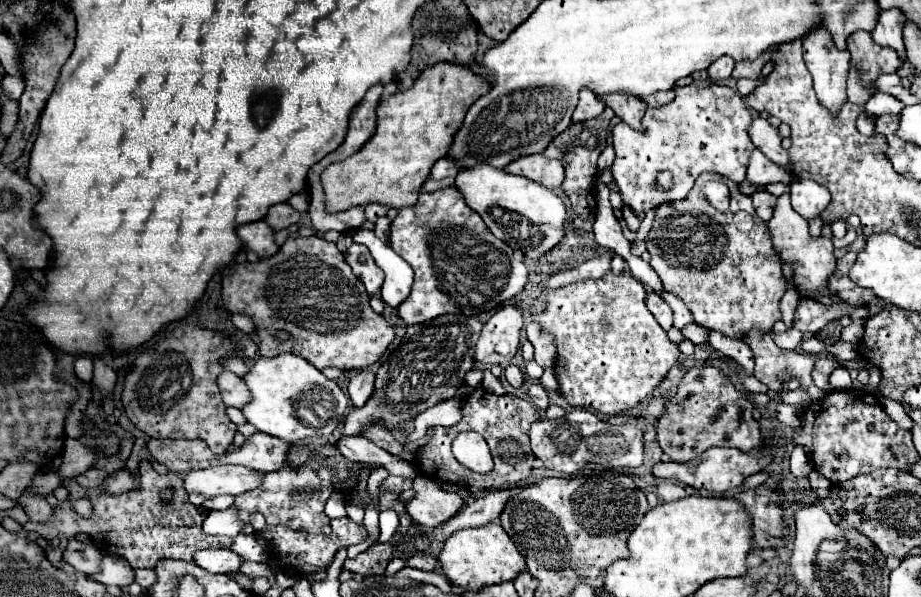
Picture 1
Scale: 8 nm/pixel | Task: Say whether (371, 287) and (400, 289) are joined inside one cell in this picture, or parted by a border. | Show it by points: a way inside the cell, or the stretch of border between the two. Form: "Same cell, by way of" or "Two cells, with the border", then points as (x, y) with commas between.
Two cells, with the border (354, 242), (365, 245), (368, 251), (370, 251), (370, 255), (374, 258), (376, 265), (384, 271), (385, 281), (380, 290)

